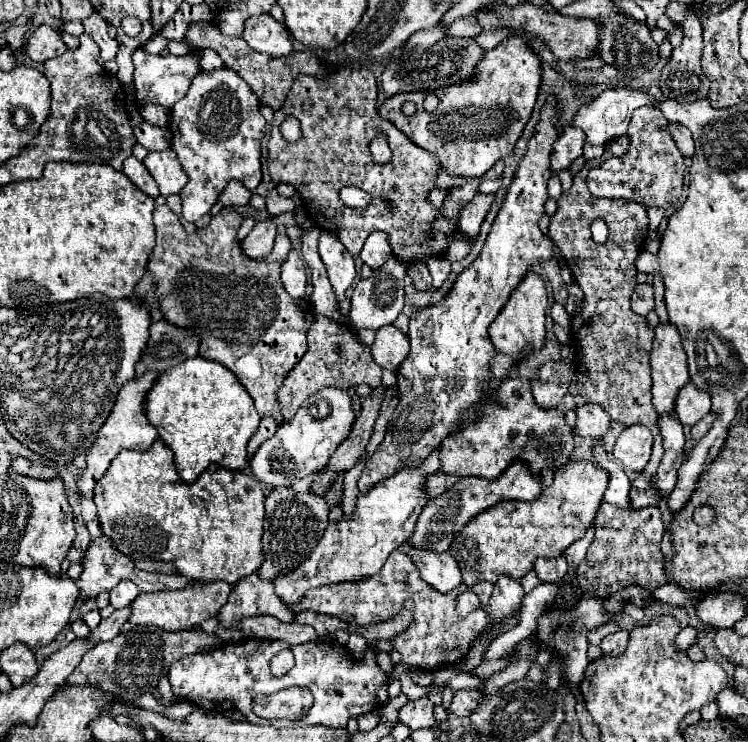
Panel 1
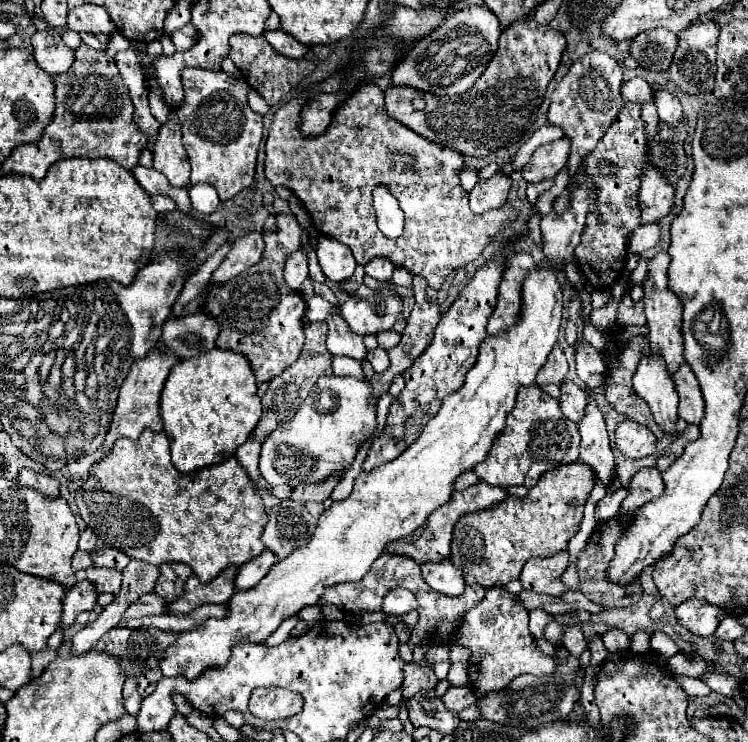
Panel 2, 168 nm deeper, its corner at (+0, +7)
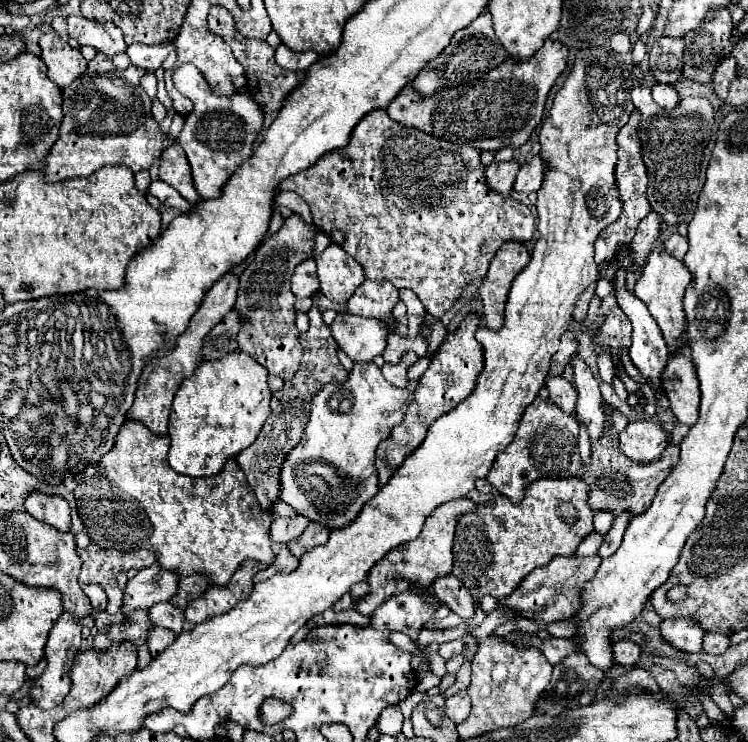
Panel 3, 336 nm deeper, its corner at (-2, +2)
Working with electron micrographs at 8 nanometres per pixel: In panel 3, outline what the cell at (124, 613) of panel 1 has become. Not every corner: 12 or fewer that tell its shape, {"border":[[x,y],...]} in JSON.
{"border":[[169,601],[149,609],[155,625],[181,633],[185,615]]}

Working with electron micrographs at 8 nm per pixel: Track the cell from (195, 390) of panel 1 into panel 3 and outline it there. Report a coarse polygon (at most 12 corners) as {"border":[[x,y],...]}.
{"border":[[243,351],[203,361],[175,395],[169,465],[217,475],[271,415]]}

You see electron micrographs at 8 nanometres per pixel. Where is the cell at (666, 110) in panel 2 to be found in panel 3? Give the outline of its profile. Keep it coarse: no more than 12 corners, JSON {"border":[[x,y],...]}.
{"border":[[655,83],[651,95],[663,109],[673,109],[679,103],[673,85]]}

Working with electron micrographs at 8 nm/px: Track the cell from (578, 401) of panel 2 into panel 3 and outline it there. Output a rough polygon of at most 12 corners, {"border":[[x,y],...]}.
{"border":[[547,377],[553,403],[575,413],[577,391],[565,377]]}

